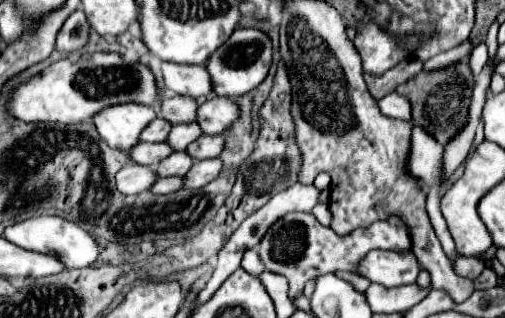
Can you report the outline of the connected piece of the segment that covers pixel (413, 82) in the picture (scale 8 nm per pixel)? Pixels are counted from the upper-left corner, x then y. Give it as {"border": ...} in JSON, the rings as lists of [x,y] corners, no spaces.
{"border":[[[465,59],[459,65],[443,71],[431,71],[431,73],[421,71],[413,79],[409,79],[409,83],[401,83],[401,87],[397,87],[397,93],[405,95],[411,101],[413,121],[425,127],[439,143],[445,143],[465,123],[471,87],[473,87],[473,75]]]}

